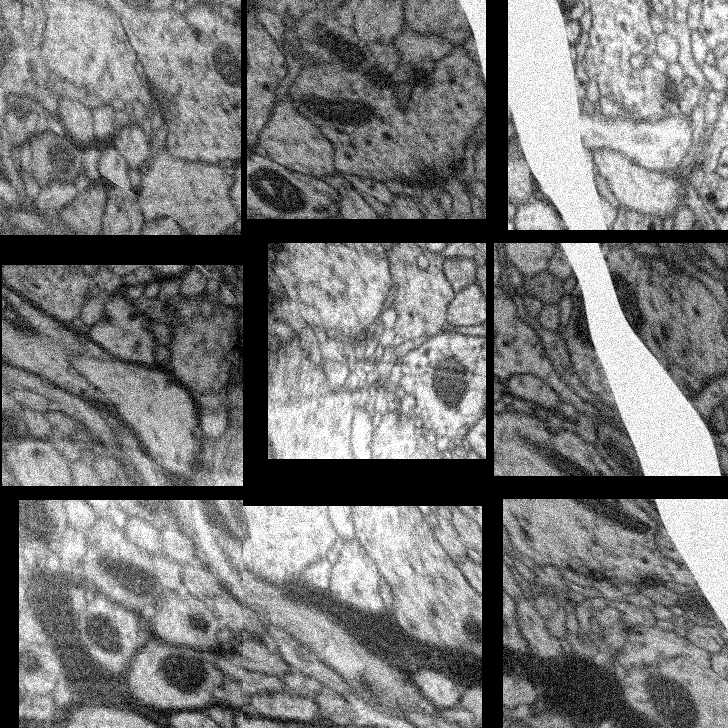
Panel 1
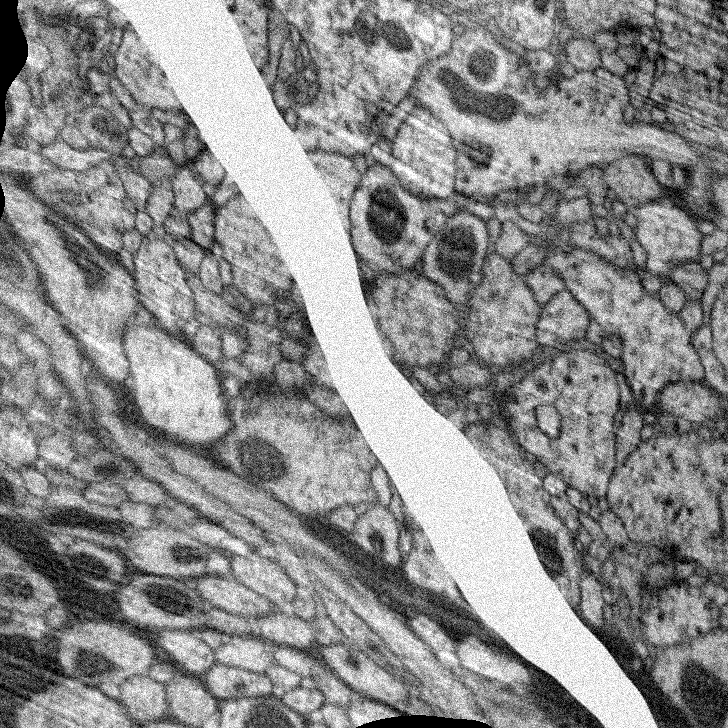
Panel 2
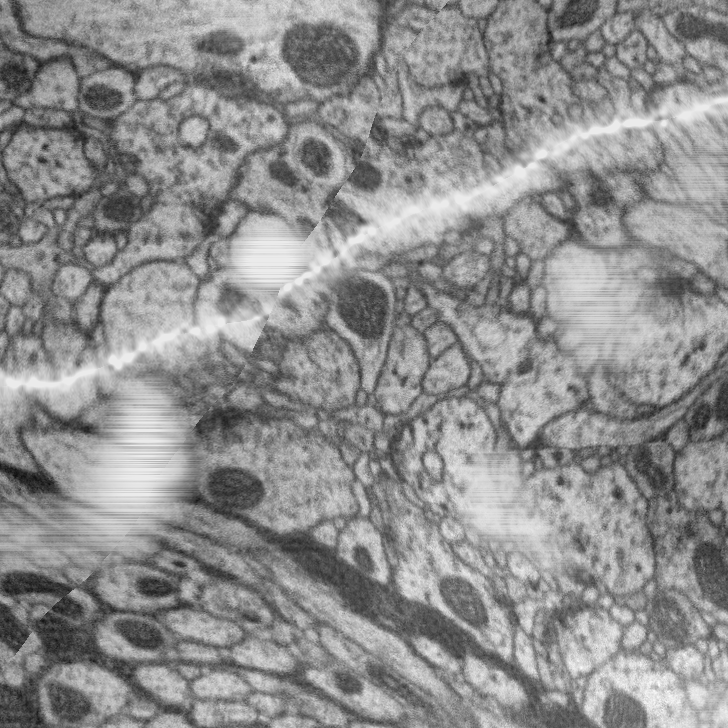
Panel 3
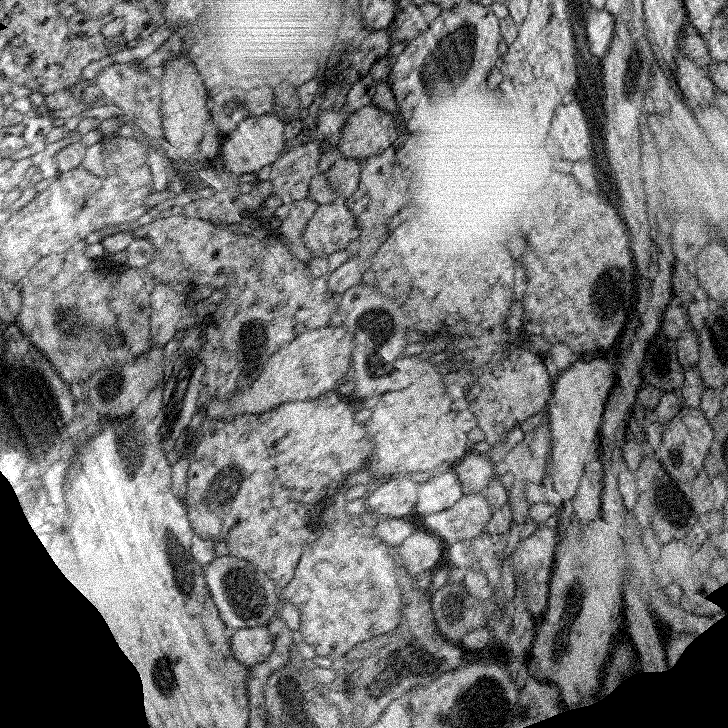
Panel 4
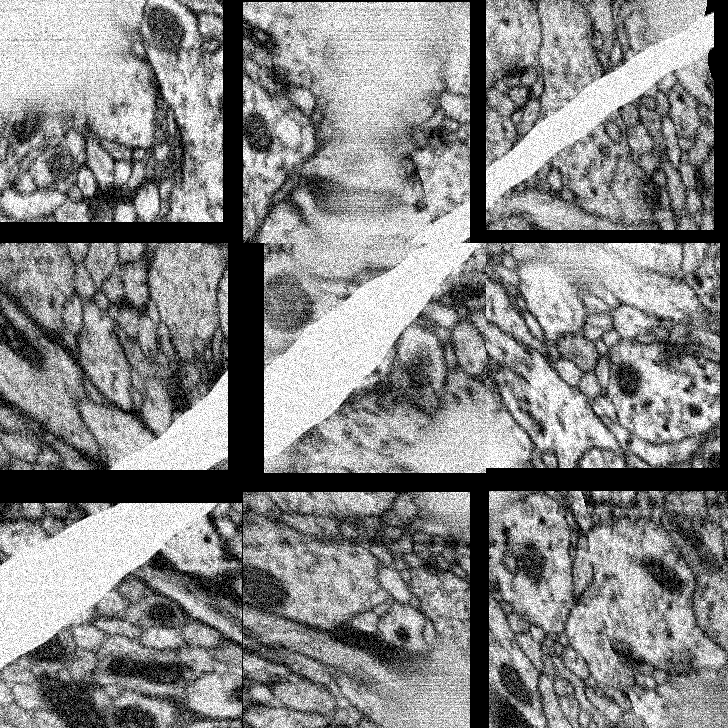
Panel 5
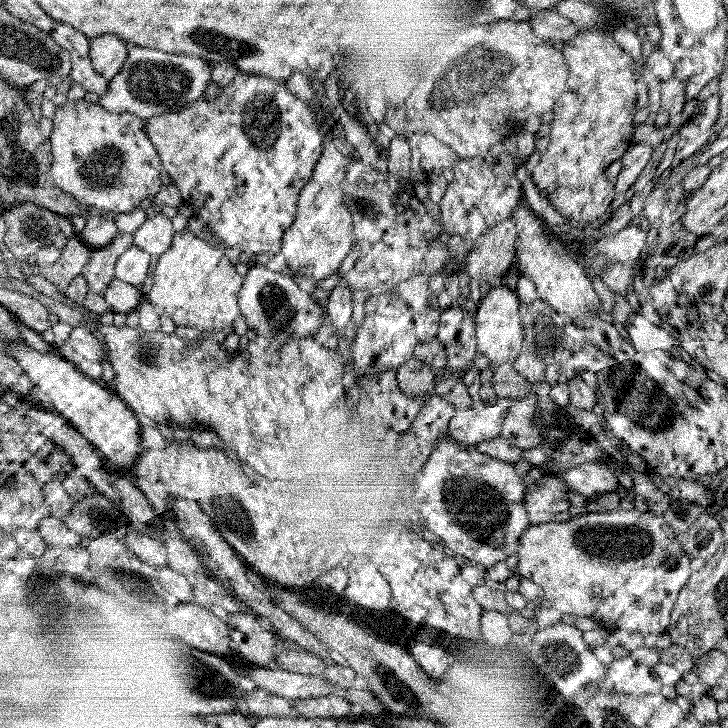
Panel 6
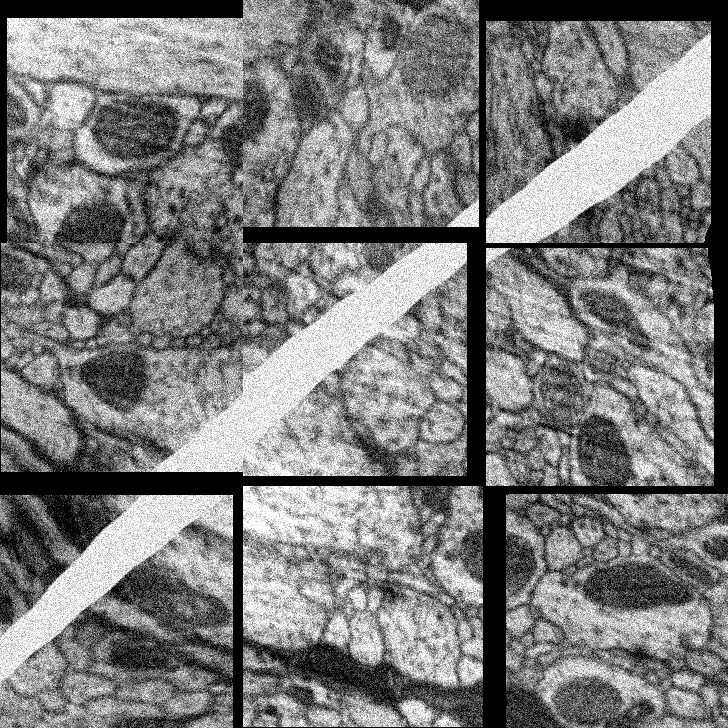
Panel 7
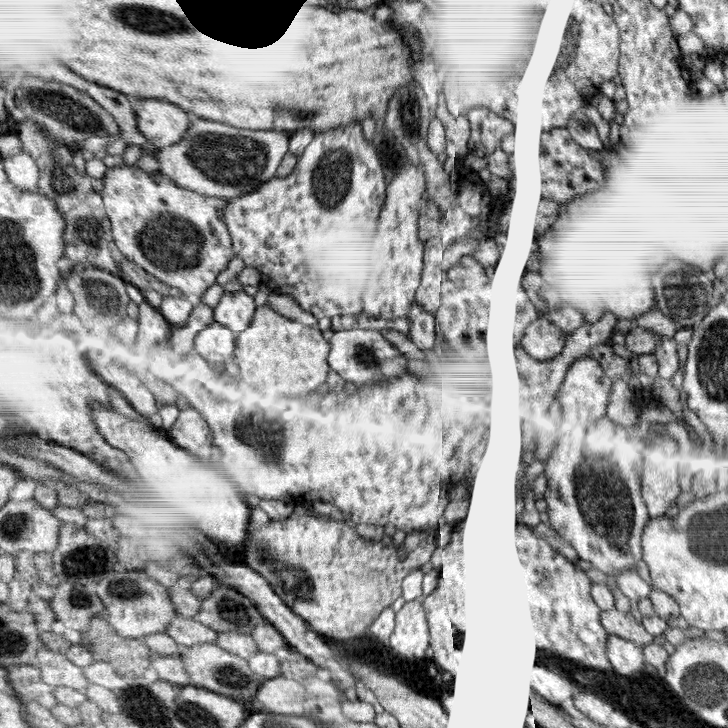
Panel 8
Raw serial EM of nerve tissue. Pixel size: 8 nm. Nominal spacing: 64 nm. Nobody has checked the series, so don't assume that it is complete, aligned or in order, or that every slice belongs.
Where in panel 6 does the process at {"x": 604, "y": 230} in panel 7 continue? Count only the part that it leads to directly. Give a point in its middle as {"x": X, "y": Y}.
{"x": 638, "y": 159}

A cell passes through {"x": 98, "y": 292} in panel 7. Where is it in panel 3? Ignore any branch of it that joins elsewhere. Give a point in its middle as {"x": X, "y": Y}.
{"x": 73, "y": 283}

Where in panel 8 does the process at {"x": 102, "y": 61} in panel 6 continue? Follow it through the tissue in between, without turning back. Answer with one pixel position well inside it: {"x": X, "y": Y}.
{"x": 161, "y": 121}

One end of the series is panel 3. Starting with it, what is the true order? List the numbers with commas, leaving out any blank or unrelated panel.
3, 2, 5, 1, 4, 6, 8, 7

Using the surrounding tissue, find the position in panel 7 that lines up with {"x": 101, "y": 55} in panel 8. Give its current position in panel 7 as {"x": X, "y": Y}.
{"x": 30, "y": 42}

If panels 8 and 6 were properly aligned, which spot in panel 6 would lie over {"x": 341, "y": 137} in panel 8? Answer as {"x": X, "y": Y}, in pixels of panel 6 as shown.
{"x": 271, "y": 80}

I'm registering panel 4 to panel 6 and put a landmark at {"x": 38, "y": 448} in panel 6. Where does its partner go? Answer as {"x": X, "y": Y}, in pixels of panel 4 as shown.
{"x": 634, "y": 444}

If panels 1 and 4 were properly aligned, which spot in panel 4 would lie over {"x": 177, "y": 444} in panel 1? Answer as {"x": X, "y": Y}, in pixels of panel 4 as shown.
{"x": 593, "y": 365}

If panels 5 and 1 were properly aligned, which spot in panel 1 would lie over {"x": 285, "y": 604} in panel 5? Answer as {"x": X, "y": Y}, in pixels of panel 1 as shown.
{"x": 247, "y": 547}

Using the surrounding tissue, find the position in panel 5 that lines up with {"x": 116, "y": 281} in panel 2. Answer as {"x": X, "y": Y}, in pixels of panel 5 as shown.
{"x": 69, "y": 372}

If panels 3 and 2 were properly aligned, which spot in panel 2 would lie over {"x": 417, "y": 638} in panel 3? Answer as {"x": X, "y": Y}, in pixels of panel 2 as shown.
{"x": 417, "y": 619}

